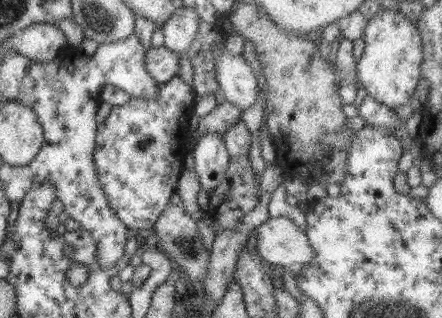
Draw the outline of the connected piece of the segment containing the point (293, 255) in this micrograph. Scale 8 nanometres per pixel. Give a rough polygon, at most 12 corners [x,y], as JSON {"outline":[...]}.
{"outline":[[284,216],[255,229],[256,252],[292,269],[315,257],[307,234]]}

